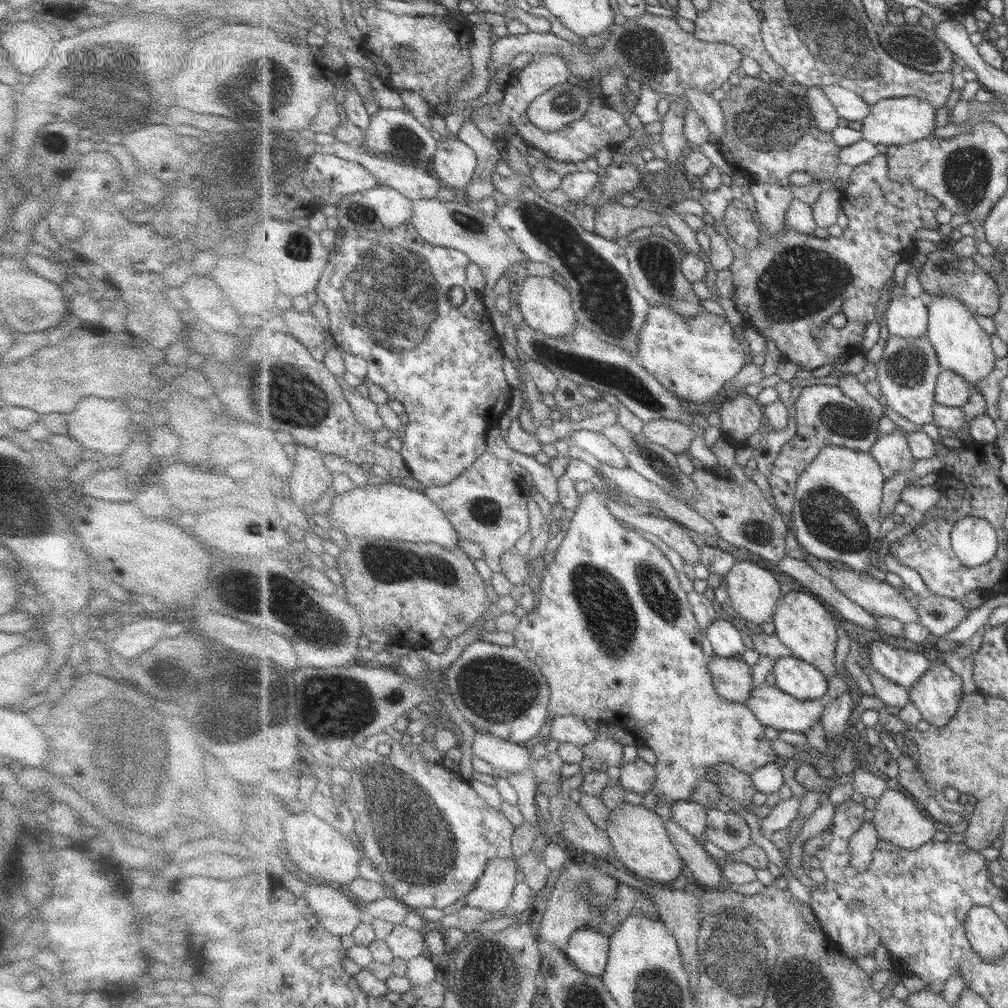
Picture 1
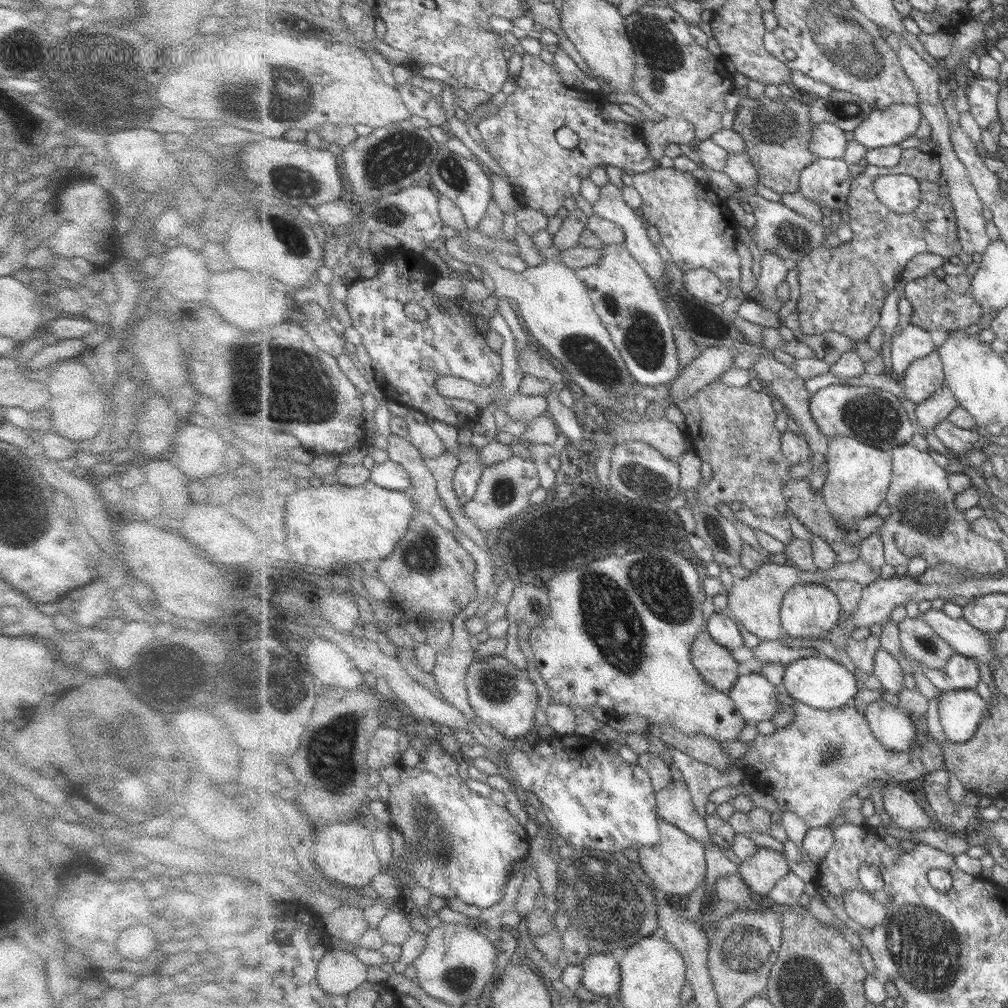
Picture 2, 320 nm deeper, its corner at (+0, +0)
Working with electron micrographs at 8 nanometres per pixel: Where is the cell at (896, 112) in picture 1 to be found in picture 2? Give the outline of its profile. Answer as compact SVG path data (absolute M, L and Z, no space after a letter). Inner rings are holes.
M909 103L874 111L850 135L868 150L895 146L913 136L923 120L921 109Z

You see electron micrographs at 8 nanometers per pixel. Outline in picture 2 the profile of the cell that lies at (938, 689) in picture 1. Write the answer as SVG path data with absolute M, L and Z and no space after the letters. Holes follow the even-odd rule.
M973 690L943 691L938 699L939 720L948 741L971 741L986 716L990 716L988 702Z

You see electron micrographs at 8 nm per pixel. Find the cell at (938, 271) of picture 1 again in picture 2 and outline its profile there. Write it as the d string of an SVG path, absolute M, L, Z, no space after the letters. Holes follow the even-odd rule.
M932 276L919 279L911 279L904 288L906 298L913 304L913 314L907 324L921 327L929 332L946 331L965 332L973 325L977 325L983 316L983 309L973 299L971 294L959 295L949 289L945 280Z

